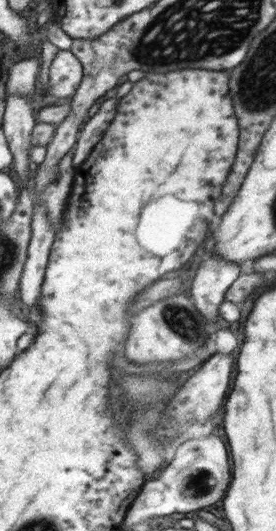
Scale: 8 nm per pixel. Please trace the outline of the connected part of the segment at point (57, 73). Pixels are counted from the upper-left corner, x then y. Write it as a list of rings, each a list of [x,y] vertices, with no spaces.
[[[61,50],[55,56],[49,69],[47,97],[51,101],[69,99],[75,95],[82,81],[82,64],[69,50]]]

